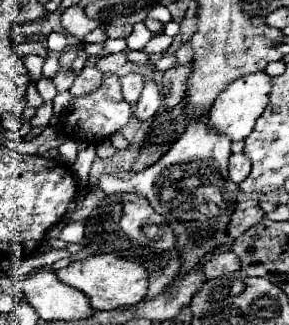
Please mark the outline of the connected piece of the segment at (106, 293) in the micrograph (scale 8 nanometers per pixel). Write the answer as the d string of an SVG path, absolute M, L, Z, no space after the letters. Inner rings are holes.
M93 255L83 261L73 261L67 267L59 269L57 277L63 283L83 291L89 297L93 309L117 309L117 307L137 305L147 295L147 285L149 285L149 275L145 267L115 255Z

